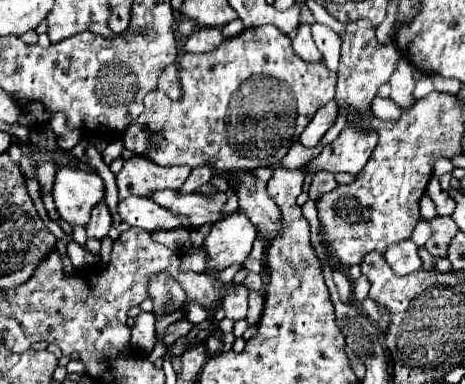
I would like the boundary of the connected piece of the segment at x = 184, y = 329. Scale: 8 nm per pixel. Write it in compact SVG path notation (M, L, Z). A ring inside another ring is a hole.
M181 319L181 321L177 321L177 323L171 323L171 325L167 327L165 337L163 337L165 345L167 345L167 347L169 347L169 345L173 345L177 339L185 337L191 329L193 329L193 323L191 323L189 319Z

